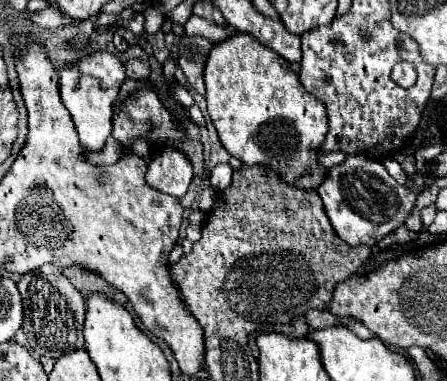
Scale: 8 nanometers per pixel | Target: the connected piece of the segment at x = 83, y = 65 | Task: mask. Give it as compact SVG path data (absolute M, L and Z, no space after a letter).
M94 53L80 63L60 69L62 103L70 111L80 137L80 145L88 153L102 151L108 135L112 133L112 103L116 101L124 79L124 67L112 53Z

